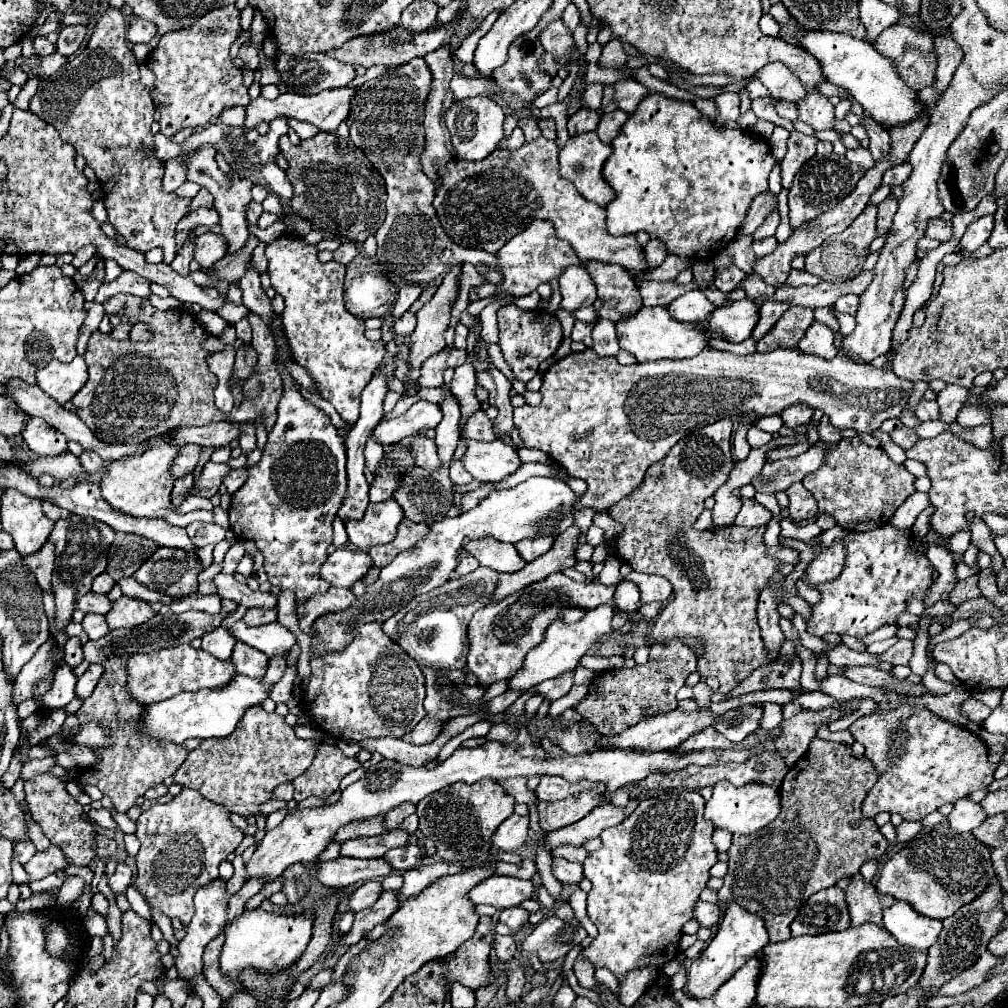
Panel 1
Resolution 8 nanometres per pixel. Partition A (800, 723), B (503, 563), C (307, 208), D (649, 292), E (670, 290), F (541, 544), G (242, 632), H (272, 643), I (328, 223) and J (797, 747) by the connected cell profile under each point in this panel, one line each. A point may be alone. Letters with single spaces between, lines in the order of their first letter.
A J
B
C I
D E
F
G H

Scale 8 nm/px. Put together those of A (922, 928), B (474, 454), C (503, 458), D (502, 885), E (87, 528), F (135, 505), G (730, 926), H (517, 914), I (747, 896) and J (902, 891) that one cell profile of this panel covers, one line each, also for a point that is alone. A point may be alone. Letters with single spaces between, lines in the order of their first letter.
A
B C
D
E
F
G
H
I
J

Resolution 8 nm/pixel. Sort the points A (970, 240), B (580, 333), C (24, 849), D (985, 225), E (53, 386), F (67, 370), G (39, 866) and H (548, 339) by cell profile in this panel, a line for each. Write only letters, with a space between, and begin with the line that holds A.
A D
B
C
E F
G
H

